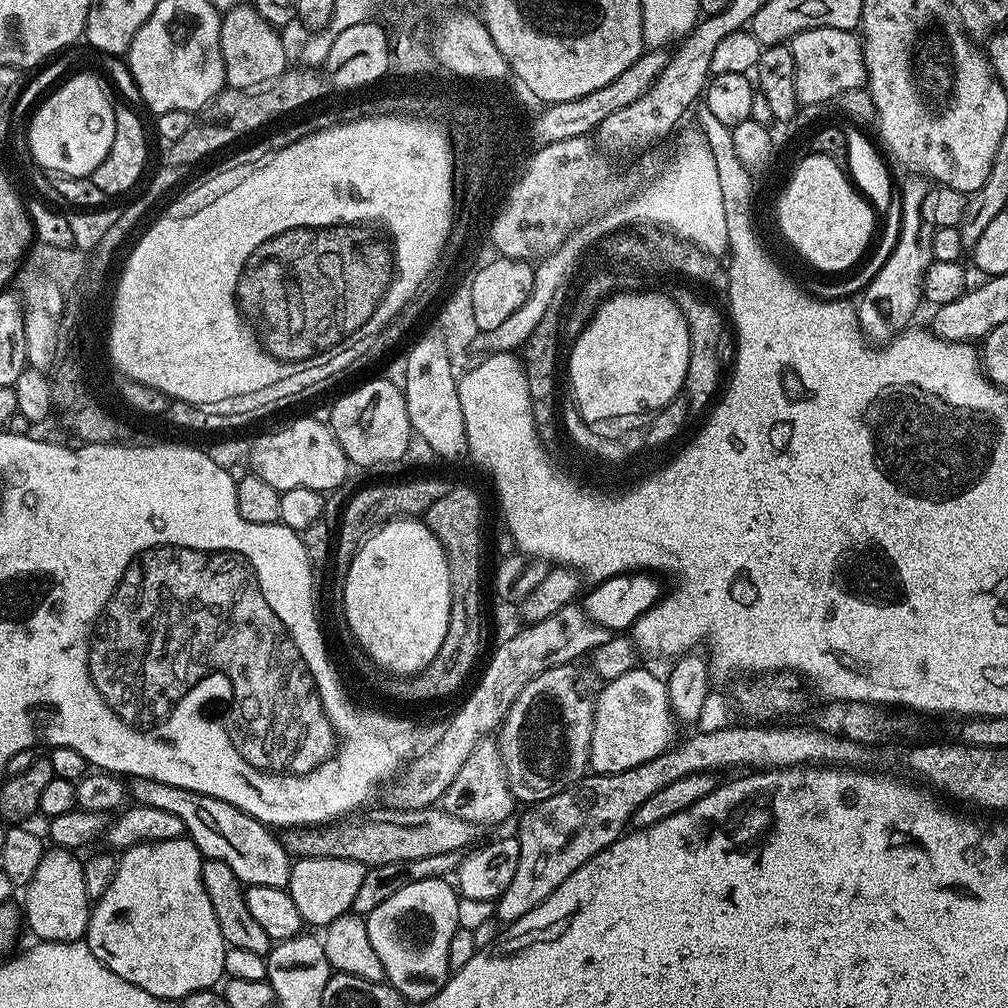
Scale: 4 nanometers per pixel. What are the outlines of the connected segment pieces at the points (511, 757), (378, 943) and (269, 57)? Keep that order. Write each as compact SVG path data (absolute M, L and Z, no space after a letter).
M579 663L563 664L557 668L548 668L538 678L534 678L518 694L510 706L504 723L498 729L500 756L504 760L504 772L508 776L508 785L512 795L521 805L531 806L539 800L550 798L571 784L584 779L589 771L590 744L594 730L598 697L598 676L591 667L580 668Z
M447 879L409 880L406 886L402 886L394 894L390 894L390 898L386 898L386 902L382 902L382 906L375 908L366 917L370 946L374 946L374 954L378 954L378 958L382 962L384 980L391 984L405 1000L409 1002L426 1001L434 994L438 994L444 983L448 981L450 938L454 938L456 929L460 927L458 922L460 899L457 889Z
M241 2L227 9L220 18L220 49L224 59L224 78L229 88L255 90L278 79L289 67L288 52L278 28L262 18L251 3Z

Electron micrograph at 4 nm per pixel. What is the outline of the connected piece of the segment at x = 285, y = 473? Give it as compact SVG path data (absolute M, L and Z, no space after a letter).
M296 420L289 428L280 428L277 432L272 432L269 436L255 437L252 440L252 454L250 459L251 471L257 476L266 478L270 486L274 486L279 492L286 490L314 490L331 494L340 483L348 476L350 465L342 446L337 442L331 427L320 420Z

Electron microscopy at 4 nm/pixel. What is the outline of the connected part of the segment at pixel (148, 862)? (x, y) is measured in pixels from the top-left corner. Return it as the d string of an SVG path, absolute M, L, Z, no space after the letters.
M187 838L155 840L152 844L136 844L133 848L123 849L116 865L116 874L114 882L110 884L110 890L100 900L95 901L88 918L86 942L90 946L90 950L94 950L94 958L98 958L98 962L102 962L107 968L114 970L114 974L118 974L118 978L126 978L126 982L146 990L146 994L154 994L154 998L180 1002L184 997L192 995L196 991L215 989L225 979L224 950L226 945L222 938L222 930L218 926L218 918L214 918L214 906L210 906L210 898L206 894L206 886L202 882L203 865L204 860L196 848L196 844Z

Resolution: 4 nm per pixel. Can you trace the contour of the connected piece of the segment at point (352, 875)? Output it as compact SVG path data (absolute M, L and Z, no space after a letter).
M302 856L293 863L288 879L288 893L298 906L305 925L326 926L342 914L352 911L354 897L366 878L368 868L350 858L326 858L325 856Z

